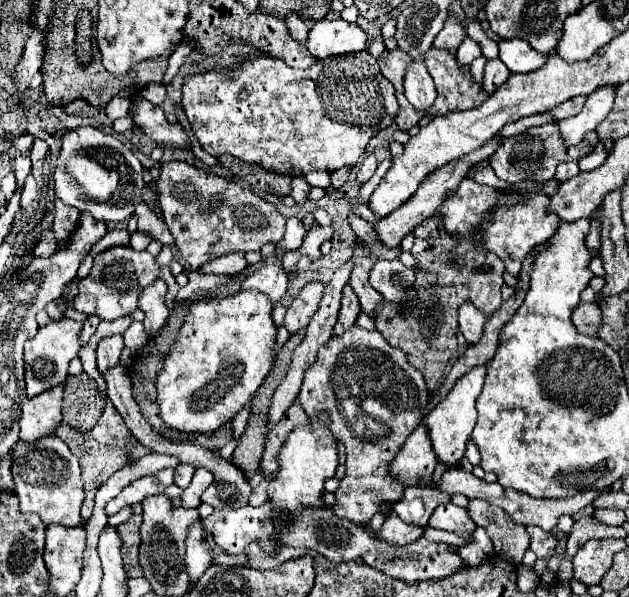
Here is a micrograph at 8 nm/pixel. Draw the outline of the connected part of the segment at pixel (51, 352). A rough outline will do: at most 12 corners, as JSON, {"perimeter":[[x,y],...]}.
{"perimeter":[[80,321],[40,327],[24,345],[28,397],[66,381]]}

